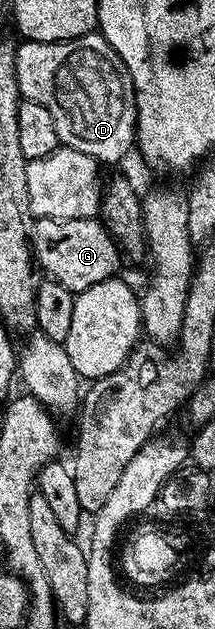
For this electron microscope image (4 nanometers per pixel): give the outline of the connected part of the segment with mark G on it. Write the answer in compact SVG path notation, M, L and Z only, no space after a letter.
M40 217L31 226L31 248L38 268L42 272L44 269L50 280L61 283L61 287L76 295L120 272L121 250L102 220L93 217L64 221Z

